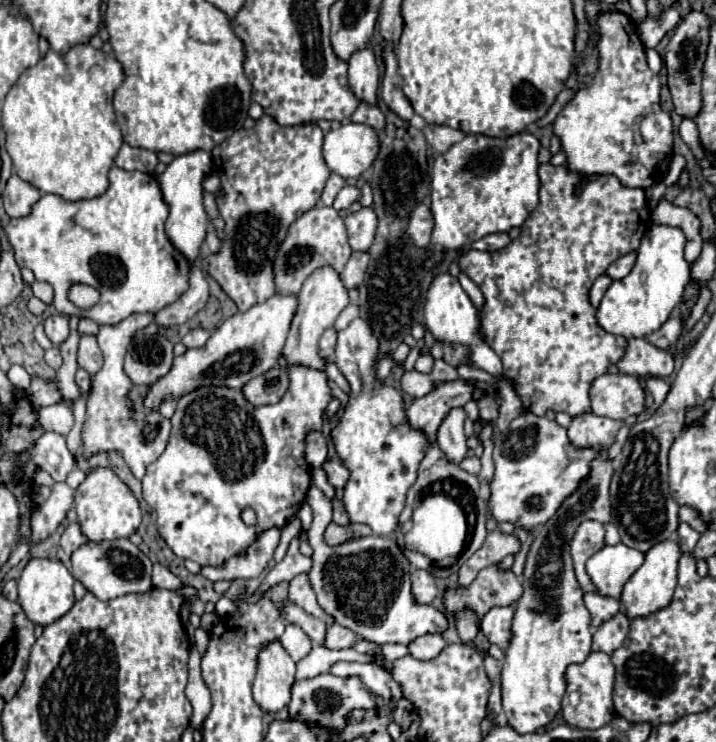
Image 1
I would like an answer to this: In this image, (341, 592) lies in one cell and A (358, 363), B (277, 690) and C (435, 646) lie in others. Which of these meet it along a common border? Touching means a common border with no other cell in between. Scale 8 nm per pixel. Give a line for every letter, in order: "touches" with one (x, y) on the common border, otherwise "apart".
A: touches (383, 536)
B: apart
C: touches (425, 635)

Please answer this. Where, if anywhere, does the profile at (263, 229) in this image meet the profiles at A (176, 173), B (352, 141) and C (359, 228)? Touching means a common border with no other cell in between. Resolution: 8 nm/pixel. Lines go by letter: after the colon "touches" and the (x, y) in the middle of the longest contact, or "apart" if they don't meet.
A: touches (212, 162)
B: touches (322, 154)
C: apart

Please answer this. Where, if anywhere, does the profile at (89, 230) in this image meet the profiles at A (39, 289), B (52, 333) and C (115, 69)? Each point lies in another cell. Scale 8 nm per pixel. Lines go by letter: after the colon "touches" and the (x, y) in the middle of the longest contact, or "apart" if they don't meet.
A: touches (51, 286)
B: touches (61, 314)
C: touches (83, 199)

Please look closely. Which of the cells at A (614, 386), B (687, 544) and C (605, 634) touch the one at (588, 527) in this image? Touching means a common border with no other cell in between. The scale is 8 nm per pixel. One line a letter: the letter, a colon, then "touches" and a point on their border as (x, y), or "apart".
A: apart
B: apart
C: apart

